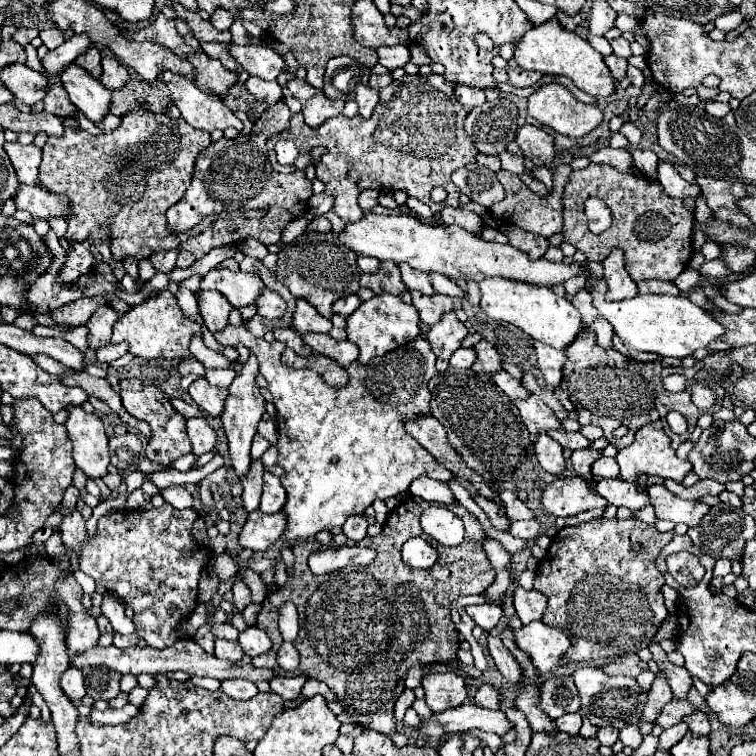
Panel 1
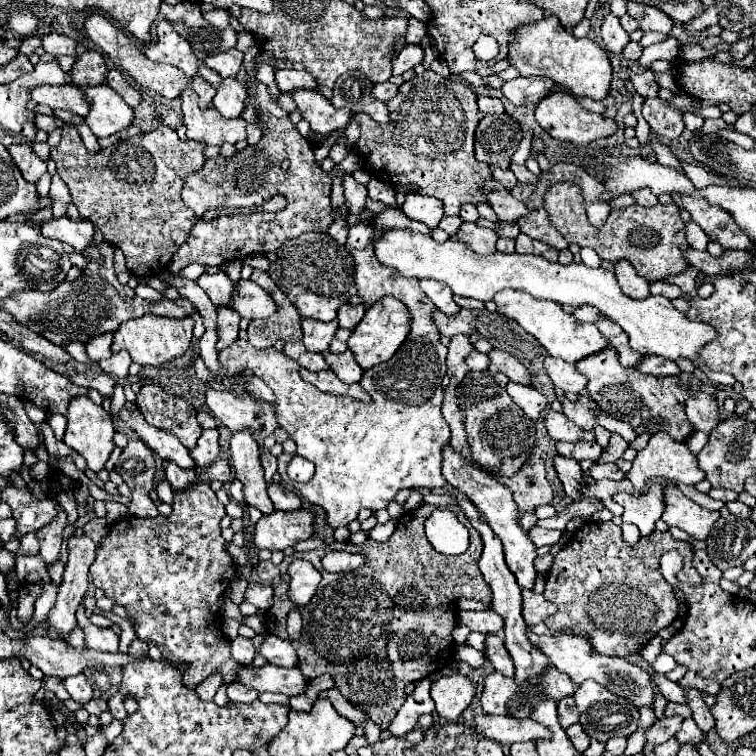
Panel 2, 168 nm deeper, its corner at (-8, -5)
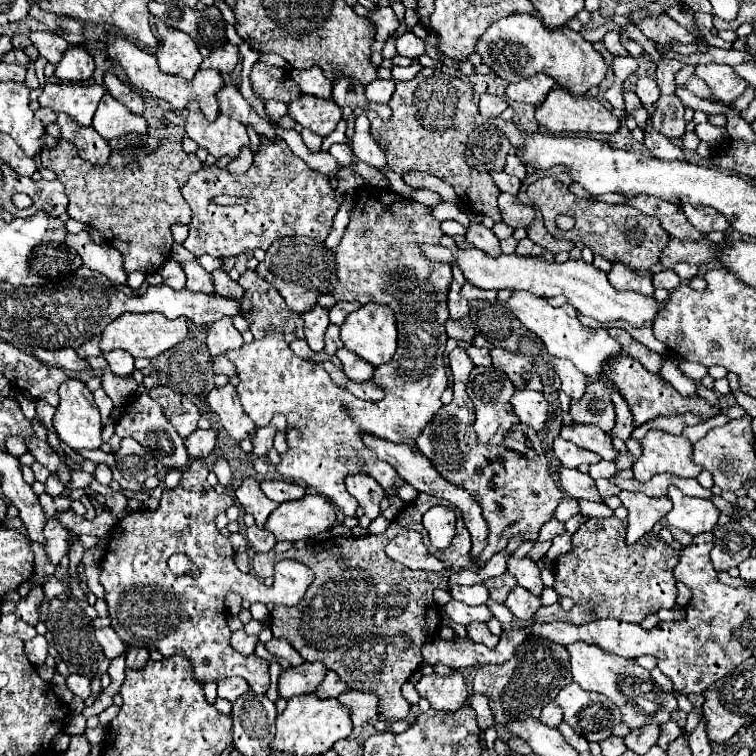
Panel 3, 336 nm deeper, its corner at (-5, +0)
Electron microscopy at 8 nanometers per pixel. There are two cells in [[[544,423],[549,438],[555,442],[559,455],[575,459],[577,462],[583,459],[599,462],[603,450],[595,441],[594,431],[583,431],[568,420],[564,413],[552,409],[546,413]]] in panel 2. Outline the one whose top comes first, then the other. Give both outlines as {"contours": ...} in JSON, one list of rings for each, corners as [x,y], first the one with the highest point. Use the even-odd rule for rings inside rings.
{"contours":[[[[550,409],[544,417],[544,423],[549,438],[554,440],[554,442],[564,441],[573,443],[577,441],[592,442],[595,440],[594,431],[583,431],[575,423],[568,420],[564,413]]],[[[595,440],[592,442],[577,441],[577,442],[555,442],[555,446],[559,455],[575,459],[580,462],[583,459],[590,460],[591,462],[599,462],[602,447]]]]}

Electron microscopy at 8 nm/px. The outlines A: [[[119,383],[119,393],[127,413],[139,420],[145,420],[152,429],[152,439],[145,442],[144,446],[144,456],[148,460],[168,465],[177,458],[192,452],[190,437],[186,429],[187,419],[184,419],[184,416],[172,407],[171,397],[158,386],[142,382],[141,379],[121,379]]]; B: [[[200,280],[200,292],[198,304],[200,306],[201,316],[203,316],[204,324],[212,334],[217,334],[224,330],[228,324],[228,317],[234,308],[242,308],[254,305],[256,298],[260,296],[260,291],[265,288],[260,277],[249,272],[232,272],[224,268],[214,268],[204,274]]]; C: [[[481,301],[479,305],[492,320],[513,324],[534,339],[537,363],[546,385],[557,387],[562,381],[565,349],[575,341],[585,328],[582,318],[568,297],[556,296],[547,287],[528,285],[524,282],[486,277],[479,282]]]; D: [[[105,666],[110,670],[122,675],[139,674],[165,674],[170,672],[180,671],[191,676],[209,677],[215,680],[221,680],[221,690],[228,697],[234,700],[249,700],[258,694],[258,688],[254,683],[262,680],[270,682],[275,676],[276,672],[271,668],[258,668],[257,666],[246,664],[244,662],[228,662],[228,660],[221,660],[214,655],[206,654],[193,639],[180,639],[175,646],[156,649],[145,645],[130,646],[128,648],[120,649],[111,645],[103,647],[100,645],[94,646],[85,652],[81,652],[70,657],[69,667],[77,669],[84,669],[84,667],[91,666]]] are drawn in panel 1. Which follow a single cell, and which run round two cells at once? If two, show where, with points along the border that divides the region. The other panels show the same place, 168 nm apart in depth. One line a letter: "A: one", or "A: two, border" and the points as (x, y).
A: one
B: two, border (201, 291), (215, 289), (233, 306)
C: two, border (534, 341), (543, 341), (563, 351)
D: two, border (221, 681), (228, 678), (242, 678), (248, 679), (253, 683)

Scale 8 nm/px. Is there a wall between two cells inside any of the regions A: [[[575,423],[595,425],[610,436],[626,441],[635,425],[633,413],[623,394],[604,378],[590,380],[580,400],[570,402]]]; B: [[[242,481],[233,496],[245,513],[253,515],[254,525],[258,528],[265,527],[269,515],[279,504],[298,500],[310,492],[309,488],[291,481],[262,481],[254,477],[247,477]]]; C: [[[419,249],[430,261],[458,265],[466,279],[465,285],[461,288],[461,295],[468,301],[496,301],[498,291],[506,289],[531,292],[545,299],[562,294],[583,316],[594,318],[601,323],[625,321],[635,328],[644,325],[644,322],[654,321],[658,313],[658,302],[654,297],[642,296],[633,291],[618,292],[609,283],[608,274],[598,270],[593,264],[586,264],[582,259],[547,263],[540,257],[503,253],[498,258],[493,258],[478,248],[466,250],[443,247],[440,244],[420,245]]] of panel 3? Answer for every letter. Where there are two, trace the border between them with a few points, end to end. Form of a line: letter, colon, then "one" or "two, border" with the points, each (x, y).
A: two, border (611, 387), (610, 397), (615, 413), (615, 422), (610, 433)
B: two, border (260, 480), (260, 490), (279, 503)
C: two, border (466, 281), (483, 289), (495, 289), (497, 291)

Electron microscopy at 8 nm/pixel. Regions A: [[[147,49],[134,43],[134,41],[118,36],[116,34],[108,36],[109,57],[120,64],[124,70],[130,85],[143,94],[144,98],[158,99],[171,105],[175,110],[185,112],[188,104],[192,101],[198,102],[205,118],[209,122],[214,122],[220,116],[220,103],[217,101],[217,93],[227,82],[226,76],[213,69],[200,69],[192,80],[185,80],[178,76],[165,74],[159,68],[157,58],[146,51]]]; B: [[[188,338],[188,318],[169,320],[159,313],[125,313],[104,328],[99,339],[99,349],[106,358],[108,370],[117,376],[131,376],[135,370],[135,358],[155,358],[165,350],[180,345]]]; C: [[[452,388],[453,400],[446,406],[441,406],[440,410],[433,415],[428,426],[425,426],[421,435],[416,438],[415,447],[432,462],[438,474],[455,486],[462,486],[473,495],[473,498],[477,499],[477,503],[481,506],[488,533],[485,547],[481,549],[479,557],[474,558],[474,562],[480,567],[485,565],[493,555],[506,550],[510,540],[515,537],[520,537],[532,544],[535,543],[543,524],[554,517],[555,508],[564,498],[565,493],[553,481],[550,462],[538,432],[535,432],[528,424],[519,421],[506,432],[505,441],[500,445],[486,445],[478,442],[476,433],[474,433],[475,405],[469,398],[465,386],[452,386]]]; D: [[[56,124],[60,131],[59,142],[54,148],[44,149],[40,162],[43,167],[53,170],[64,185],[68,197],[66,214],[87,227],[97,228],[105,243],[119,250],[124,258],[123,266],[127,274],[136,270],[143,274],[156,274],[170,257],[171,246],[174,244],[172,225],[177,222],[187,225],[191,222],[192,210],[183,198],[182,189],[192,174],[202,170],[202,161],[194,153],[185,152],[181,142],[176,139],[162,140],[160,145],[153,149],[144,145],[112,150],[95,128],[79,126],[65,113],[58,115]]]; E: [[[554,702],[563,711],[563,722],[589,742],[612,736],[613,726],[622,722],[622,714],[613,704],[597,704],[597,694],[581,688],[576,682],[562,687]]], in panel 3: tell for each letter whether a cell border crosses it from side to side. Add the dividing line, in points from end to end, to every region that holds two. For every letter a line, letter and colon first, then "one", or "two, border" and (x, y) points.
A: one
B: two, border (102, 353), (120, 348), (127, 351), (134, 358)
C: one
D: two, border (60, 139), (63, 138), (70, 141), (77, 152), (94, 165), (106, 164), (112, 150)
E: one

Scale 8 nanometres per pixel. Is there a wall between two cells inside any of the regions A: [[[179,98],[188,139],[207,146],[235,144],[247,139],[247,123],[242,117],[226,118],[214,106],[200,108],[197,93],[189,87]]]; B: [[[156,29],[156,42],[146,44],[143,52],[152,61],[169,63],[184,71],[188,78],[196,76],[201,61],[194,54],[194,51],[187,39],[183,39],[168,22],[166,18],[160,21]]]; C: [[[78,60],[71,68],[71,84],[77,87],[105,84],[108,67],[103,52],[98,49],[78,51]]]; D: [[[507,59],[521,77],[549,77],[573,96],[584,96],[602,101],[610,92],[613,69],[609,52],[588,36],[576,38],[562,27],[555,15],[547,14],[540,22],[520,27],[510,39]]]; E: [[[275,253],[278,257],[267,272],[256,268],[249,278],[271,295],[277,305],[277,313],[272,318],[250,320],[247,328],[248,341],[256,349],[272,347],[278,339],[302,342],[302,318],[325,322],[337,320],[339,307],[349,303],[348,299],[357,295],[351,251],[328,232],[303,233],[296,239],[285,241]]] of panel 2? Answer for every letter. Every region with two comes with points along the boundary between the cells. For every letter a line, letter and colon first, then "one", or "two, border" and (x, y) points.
A: one
B: one
C: one
D: one
E: two, border (267, 272), (269, 277), (303, 317)

